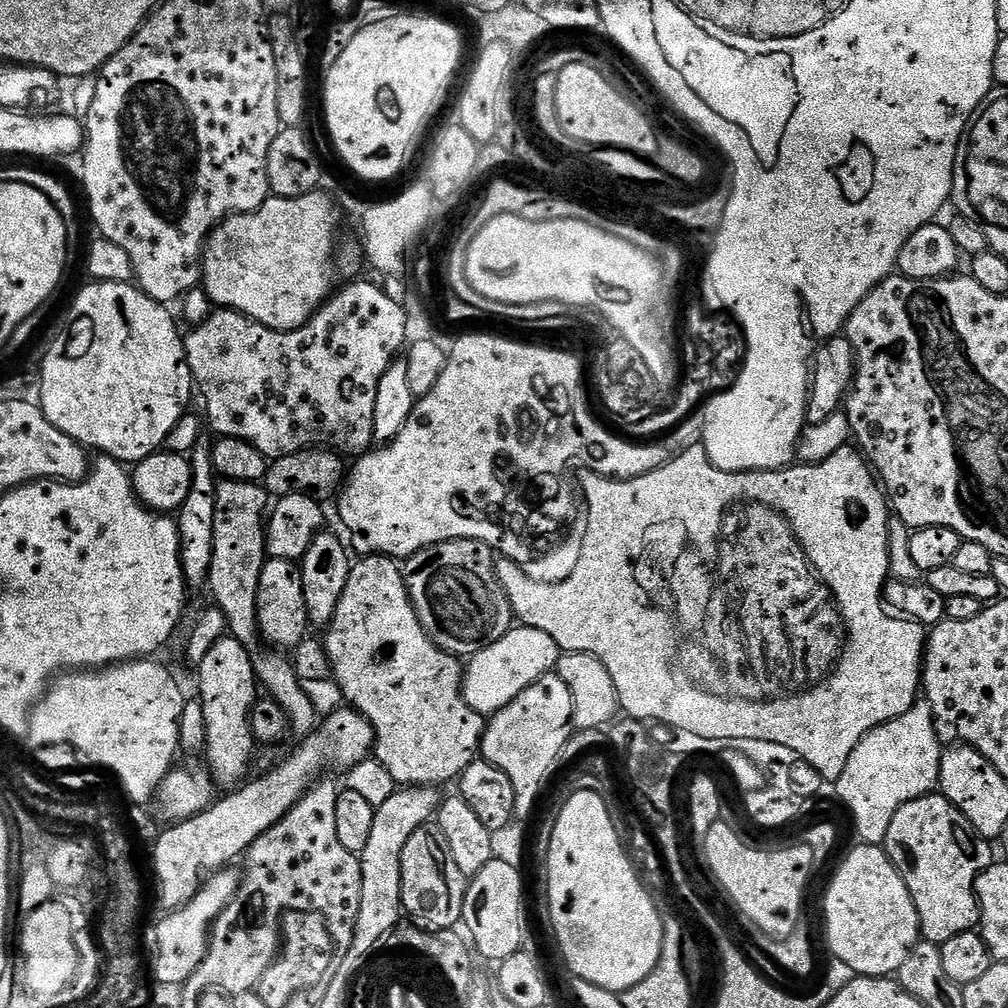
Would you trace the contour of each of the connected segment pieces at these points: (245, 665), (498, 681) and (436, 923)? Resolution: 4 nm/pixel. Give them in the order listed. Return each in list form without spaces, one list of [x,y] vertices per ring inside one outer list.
[[[225,634],[221,640],[214,642],[210,654],[202,658],[198,672],[198,698],[206,717],[207,763],[217,781],[225,780],[226,783],[235,785],[249,775],[247,772],[252,764],[252,755],[258,749],[258,741],[252,736],[252,707],[258,699],[256,662],[250,649],[235,636]]]
[[[513,626],[498,642],[486,646],[467,661],[464,669],[464,701],[480,716],[491,718],[502,706],[510,706],[526,686],[538,682],[546,673],[555,669],[562,650],[537,628]]]
[[[439,823],[418,826],[402,850],[402,908],[413,921],[432,930],[452,930],[464,919],[464,903],[470,880],[462,874],[458,861],[442,834]]]

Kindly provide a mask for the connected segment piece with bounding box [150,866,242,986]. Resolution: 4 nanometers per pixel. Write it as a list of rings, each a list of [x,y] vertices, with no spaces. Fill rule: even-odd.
[[[229,866],[213,872],[201,883],[200,889],[181,908],[173,908],[156,928],[156,957],[150,960],[150,972],[155,983],[183,986],[196,973],[202,958],[208,953],[210,929],[240,889],[241,873]]]

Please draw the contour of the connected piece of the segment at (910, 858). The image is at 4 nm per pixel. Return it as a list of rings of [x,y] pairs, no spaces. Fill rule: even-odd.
[[[929,794],[906,802],[894,814],[894,822],[890,822],[890,830],[886,830],[886,838],[882,845],[888,857],[896,865],[903,876],[906,886],[912,895],[914,906],[920,919],[920,934],[927,943],[945,944],[957,934],[973,931],[980,922],[980,900],[976,896],[976,879],[994,862],[989,837],[972,825],[943,794]]]

